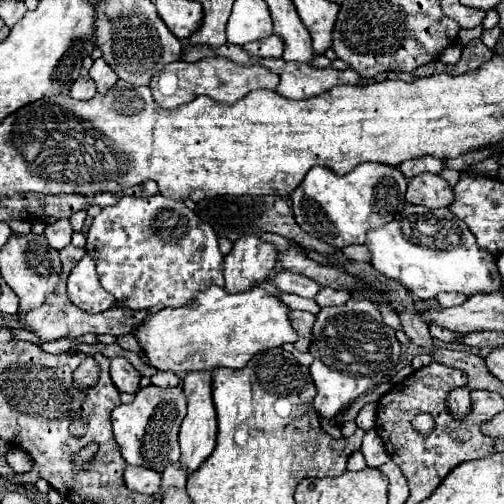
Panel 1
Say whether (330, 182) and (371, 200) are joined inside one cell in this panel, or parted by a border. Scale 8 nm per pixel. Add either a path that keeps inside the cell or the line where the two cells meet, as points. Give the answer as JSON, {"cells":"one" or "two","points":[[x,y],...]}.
{"cells":"one","points":[[364,200]]}

